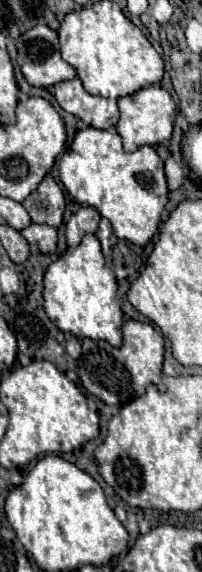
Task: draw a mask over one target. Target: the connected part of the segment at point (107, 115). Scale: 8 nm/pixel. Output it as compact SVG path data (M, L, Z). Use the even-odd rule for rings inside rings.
M79 78L55 84L53 96L65 112L81 118L87 126L99 130L113 130L119 120L117 102L111 98L89 94Z

